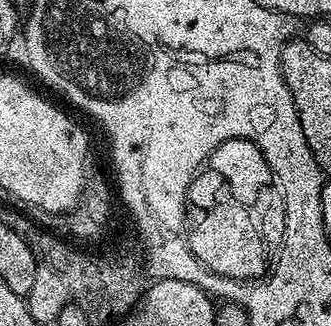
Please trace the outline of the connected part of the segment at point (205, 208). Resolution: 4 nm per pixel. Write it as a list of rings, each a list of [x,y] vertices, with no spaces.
[[[211,169],[195,174],[186,191],[186,230],[194,256],[229,279],[257,281],[268,271],[266,243],[258,236],[246,209],[247,204],[233,195],[224,177]]]

